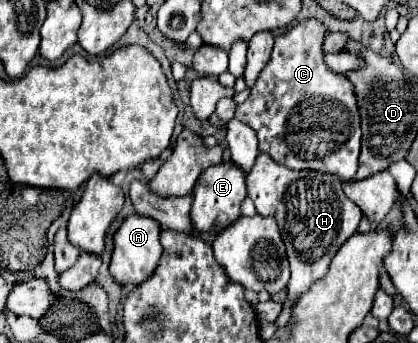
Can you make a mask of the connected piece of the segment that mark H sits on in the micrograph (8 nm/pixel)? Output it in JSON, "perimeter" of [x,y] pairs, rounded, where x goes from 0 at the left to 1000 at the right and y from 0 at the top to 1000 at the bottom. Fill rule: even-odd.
{"perimeter":[[[641,449],[617,455],[603,501],[589,507],[589,542],[617,624],[651,630],[665,647],[675,700],[684,711],[699,810],[689,822],[689,875],[679,880],[679,904],[660,933],[665,950],[679,950],[694,927],[699,880],[718,857],[727,857],[756,816],[775,810],[794,746],[837,688],[852,682],[866,618],[818,566],[813,519],[751,496],[694,496],[675,478],[660,478]],[[718,525],[722,554],[713,554]]]}

